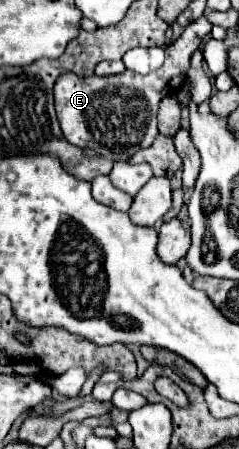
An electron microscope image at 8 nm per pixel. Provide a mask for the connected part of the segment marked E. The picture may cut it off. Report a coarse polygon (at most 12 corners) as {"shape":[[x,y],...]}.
{"shape":[[201,16],[149,74],[55,82],[67,142],[113,162],[153,144],[157,108],[187,80]]}

